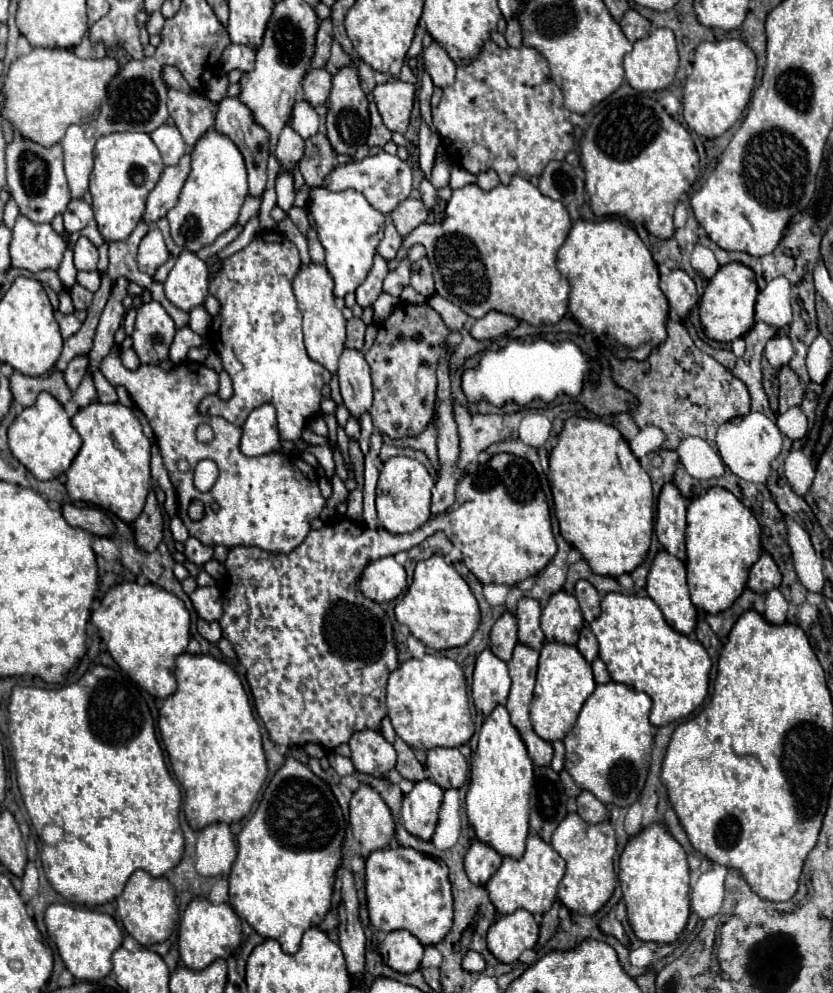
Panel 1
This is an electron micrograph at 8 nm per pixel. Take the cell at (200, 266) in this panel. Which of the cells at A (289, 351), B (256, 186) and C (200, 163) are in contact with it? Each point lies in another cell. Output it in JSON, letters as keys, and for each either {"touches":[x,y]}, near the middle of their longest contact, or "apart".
{"A":{"touches":[208,285]},"B":"apart","C":{"touches":[190,250]}}

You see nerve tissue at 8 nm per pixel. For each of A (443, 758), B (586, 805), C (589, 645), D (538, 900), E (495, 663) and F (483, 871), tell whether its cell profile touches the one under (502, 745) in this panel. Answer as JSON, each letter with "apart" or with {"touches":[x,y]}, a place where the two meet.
{"A":{"touches":[468,769]},"B":"apart","C":"apart","D":{"touches":[523,852]},"E":{"touches":[493,709]},"F":{"touches":[489,845]}}

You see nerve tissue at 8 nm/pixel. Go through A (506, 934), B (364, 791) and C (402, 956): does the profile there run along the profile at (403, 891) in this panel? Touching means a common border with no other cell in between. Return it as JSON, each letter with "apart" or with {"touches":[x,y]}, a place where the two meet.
{"A":"apart","B":{"touches":[378,849]},"C":{"touches":[407,931]}}

